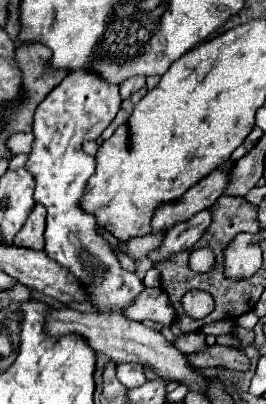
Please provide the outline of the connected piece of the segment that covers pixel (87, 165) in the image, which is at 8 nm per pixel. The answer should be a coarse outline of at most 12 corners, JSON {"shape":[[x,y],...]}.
{"shape":[[71,72],[35,112],[25,168],[47,208],[45,252],[103,312],[145,286],[81,208],[81,150],[119,112],[119,86]]}

